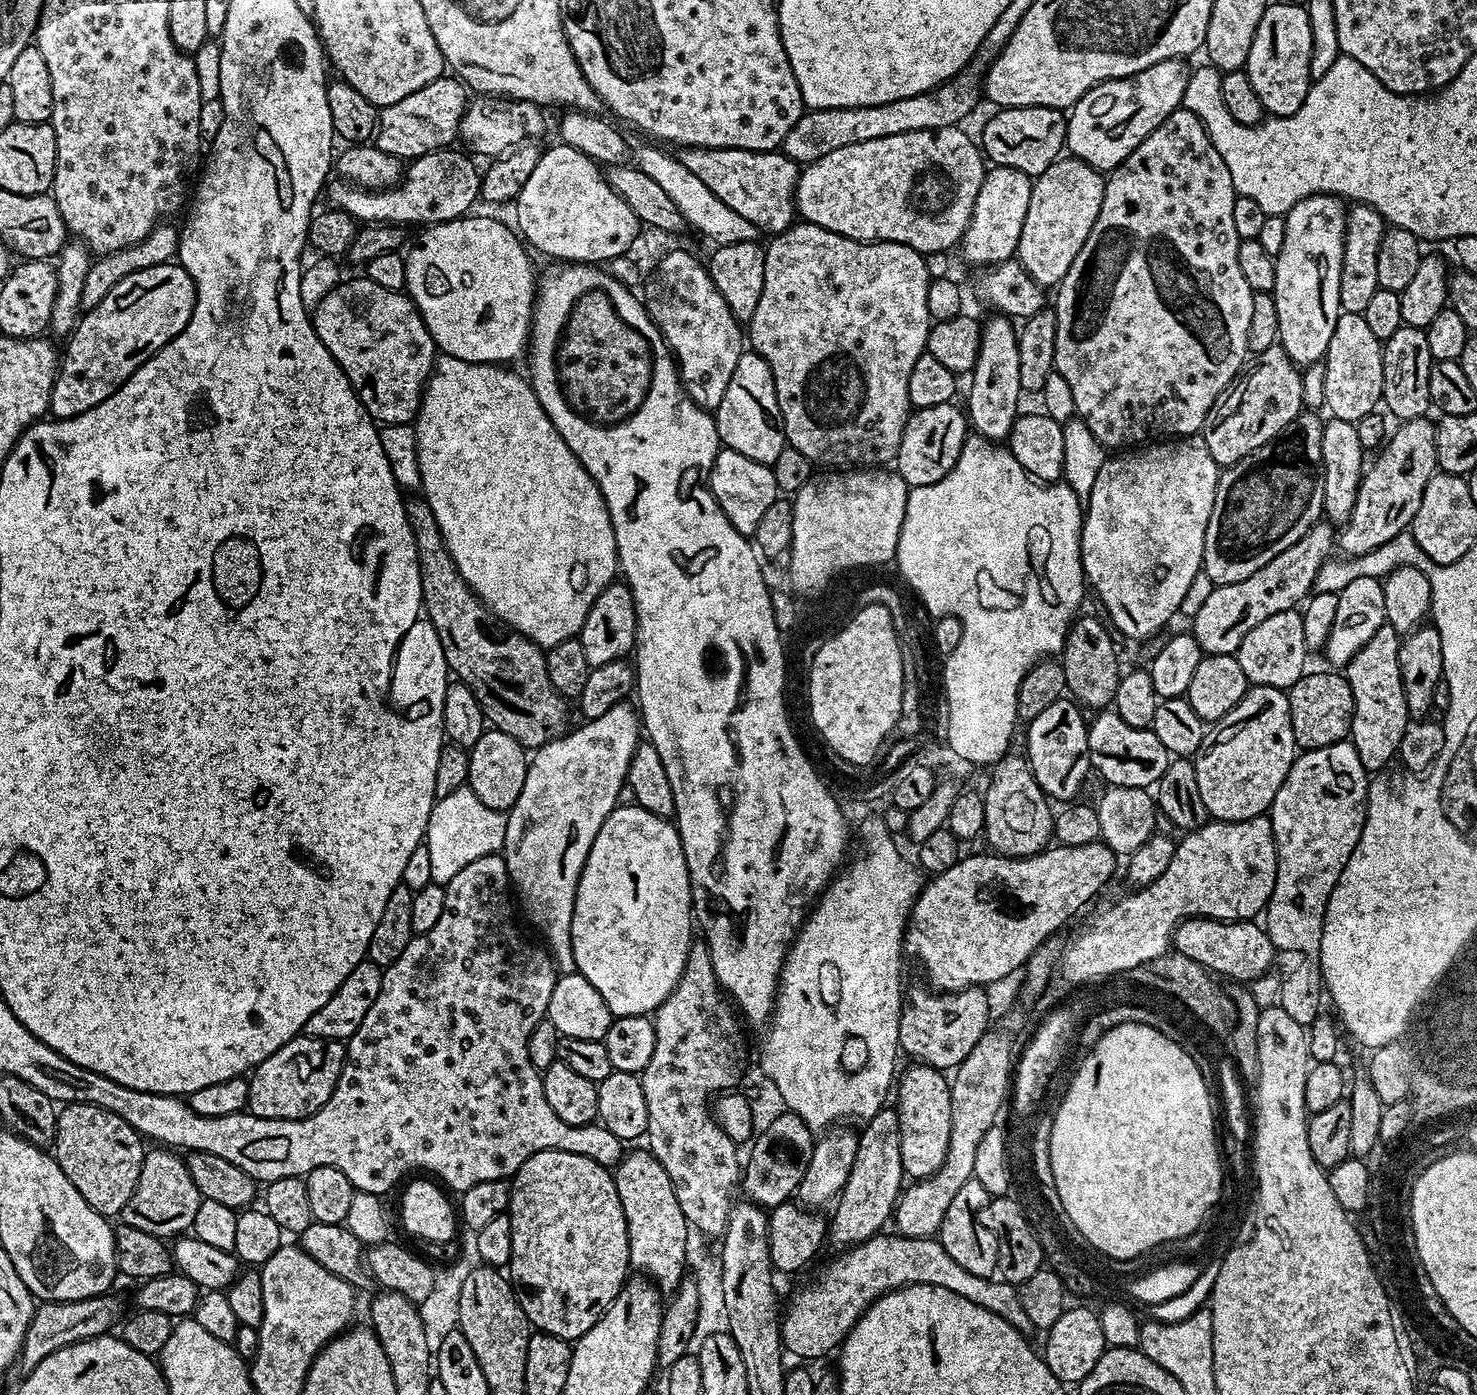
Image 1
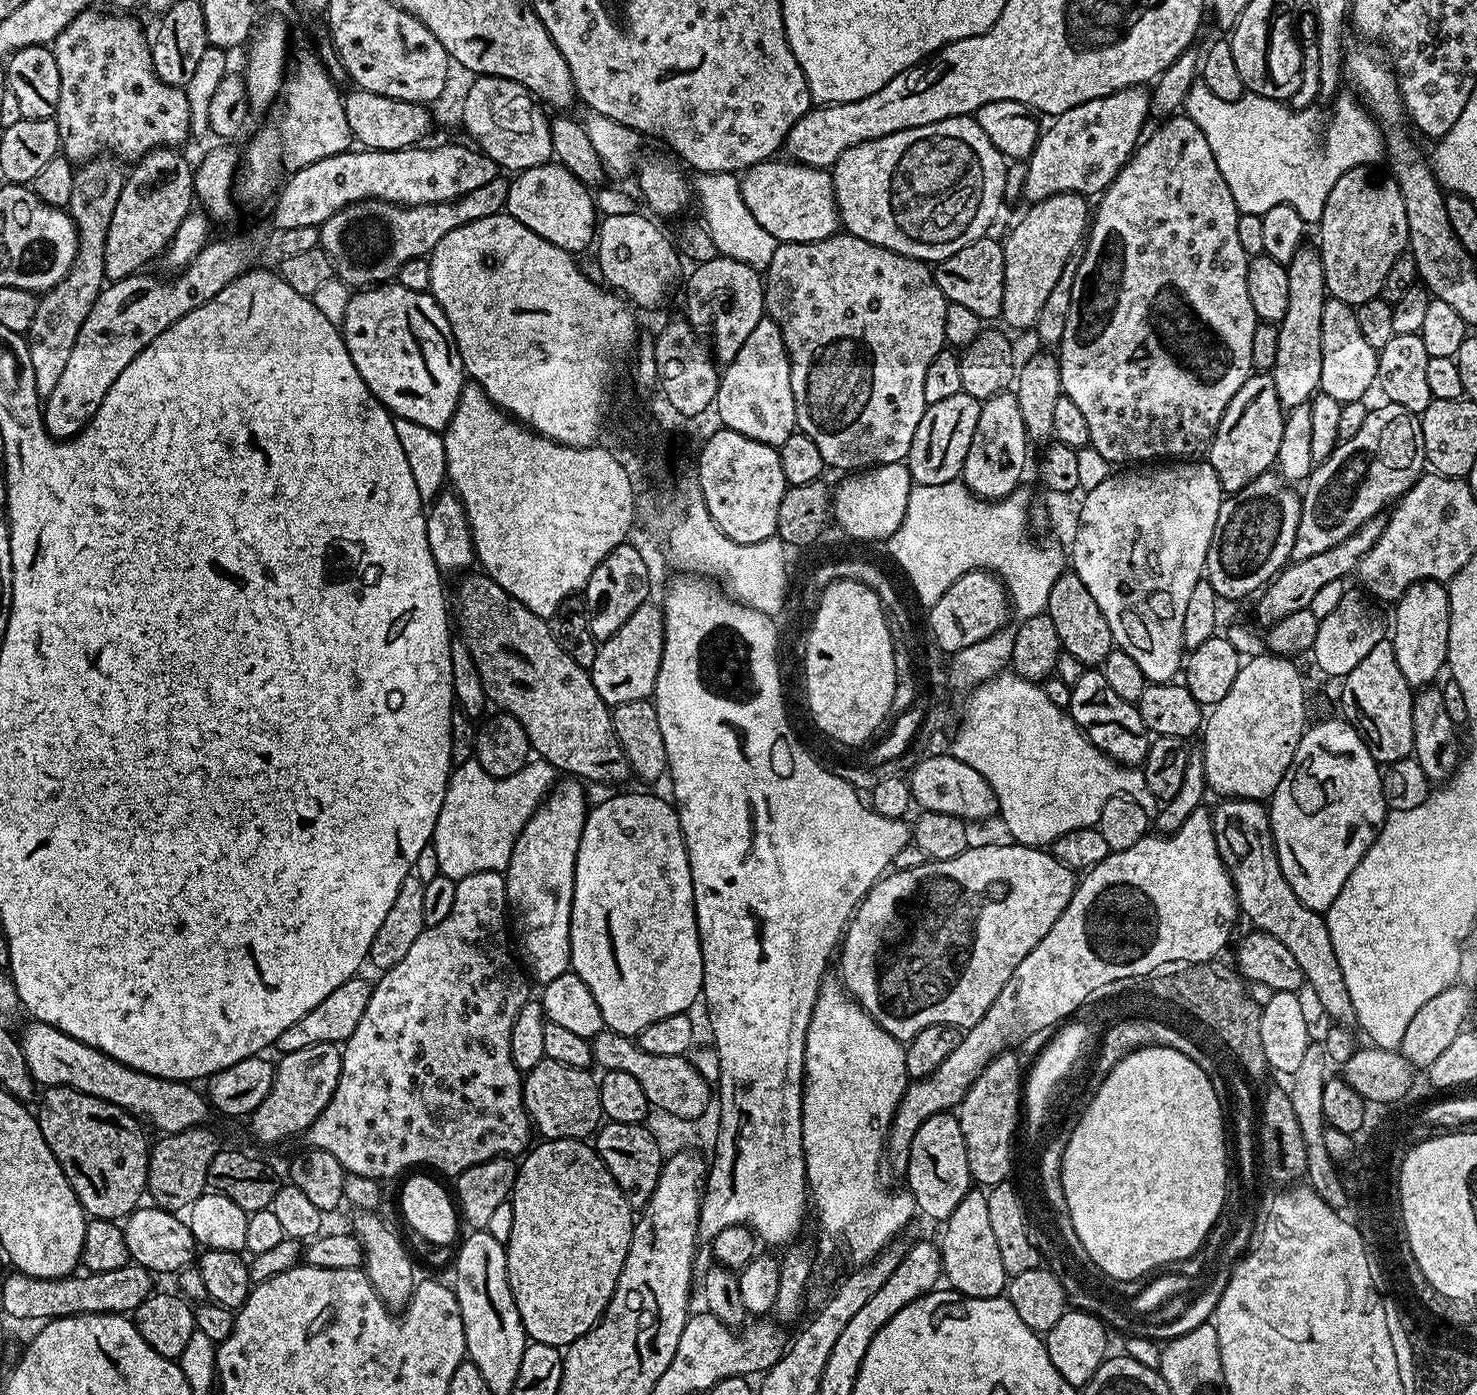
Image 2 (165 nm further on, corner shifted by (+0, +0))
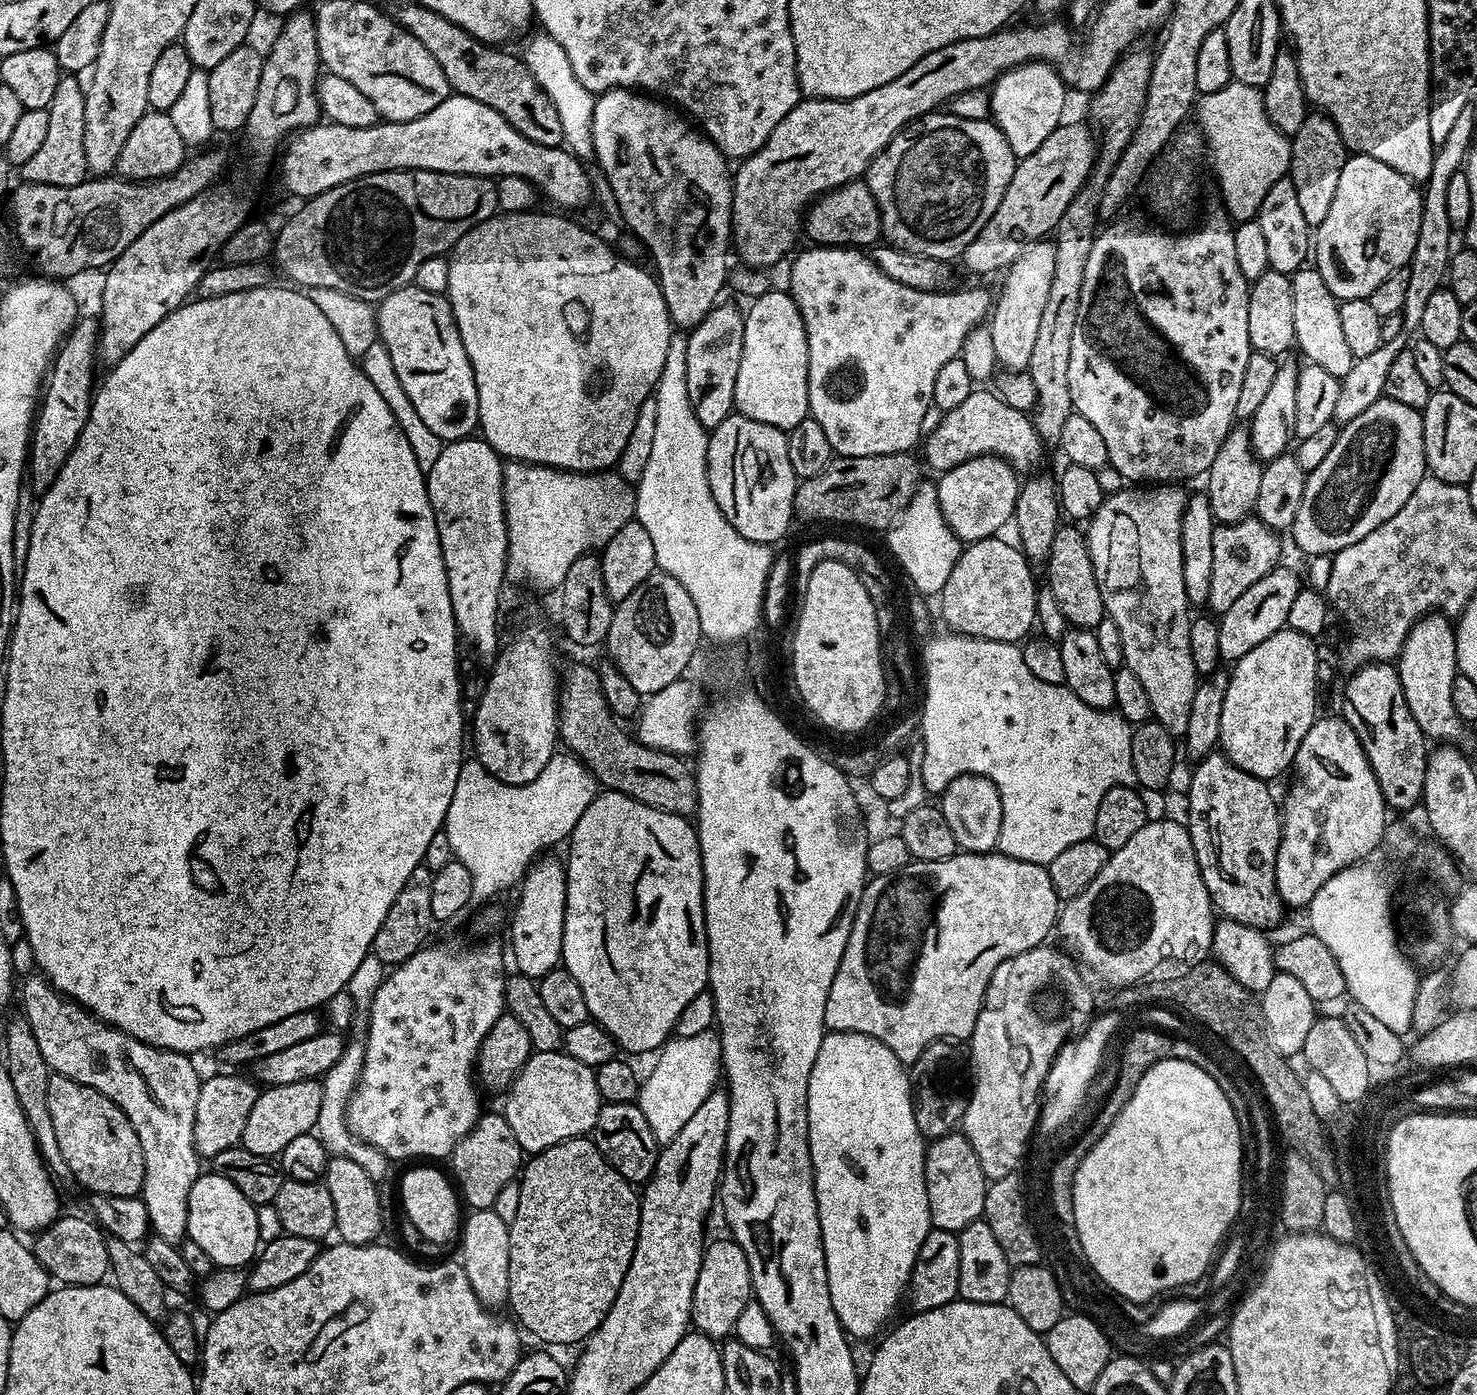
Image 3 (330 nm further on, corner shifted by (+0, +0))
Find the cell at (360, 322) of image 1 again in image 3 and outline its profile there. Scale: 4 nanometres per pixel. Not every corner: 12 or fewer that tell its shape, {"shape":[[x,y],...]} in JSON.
{"shape":[[447,299],[379,301],[402,389],[443,442],[471,437],[478,386]]}

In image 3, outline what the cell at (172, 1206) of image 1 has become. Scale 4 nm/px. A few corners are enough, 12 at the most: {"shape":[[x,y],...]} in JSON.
{"shape":[[228,1072],[201,1079],[200,1158],[243,1141],[261,1089]]}

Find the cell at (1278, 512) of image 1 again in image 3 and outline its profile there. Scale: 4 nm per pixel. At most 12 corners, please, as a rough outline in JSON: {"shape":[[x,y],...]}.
{"shape":[[1249,518],[1214,530],[1207,607],[1222,614],[1277,567],[1280,539]]}

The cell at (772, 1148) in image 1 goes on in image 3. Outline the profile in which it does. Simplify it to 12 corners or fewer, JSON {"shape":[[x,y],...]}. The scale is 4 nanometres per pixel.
{"shape":[[711,1241],[694,1282],[691,1323],[731,1337],[753,1296],[750,1262]]}

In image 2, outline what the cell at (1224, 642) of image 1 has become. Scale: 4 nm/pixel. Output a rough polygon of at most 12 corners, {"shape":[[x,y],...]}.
{"shape":[[1387,402],[1302,488],[1292,560],[1350,538],[1425,471],[1419,415]]}

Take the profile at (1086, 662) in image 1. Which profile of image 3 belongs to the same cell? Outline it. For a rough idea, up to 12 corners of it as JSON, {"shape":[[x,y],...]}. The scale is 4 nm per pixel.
{"shape":[[1061,526],[1046,584],[1071,627],[1106,619],[1085,533]]}

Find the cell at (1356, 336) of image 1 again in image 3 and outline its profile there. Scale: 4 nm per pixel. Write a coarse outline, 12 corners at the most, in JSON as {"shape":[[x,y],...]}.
{"shape":[[1315,267],[1291,273],[1295,347],[1343,378],[1356,359]]}

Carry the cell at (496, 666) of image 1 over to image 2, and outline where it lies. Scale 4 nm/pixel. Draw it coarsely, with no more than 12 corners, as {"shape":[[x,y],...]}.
{"shape":[[488,575],[456,588],[489,701],[557,773],[623,785],[591,671]]}

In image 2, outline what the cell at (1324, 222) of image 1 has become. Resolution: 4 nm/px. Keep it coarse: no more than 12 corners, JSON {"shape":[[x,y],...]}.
{"shape":[[1319,251],[1287,270],[1290,306],[1270,373],[1286,410],[1309,403],[1322,378]]}

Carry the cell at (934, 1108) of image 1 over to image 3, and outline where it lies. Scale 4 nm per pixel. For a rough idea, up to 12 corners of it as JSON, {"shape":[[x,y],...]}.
{"shape":[[954,1131],[924,1161],[933,1228],[983,1217],[978,1154]]}

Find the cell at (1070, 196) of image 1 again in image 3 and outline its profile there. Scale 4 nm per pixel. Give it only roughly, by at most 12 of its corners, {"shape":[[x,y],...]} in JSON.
{"shape":[[1055,247],[1008,265],[986,326],[996,363],[1026,372],[1054,279]]}

